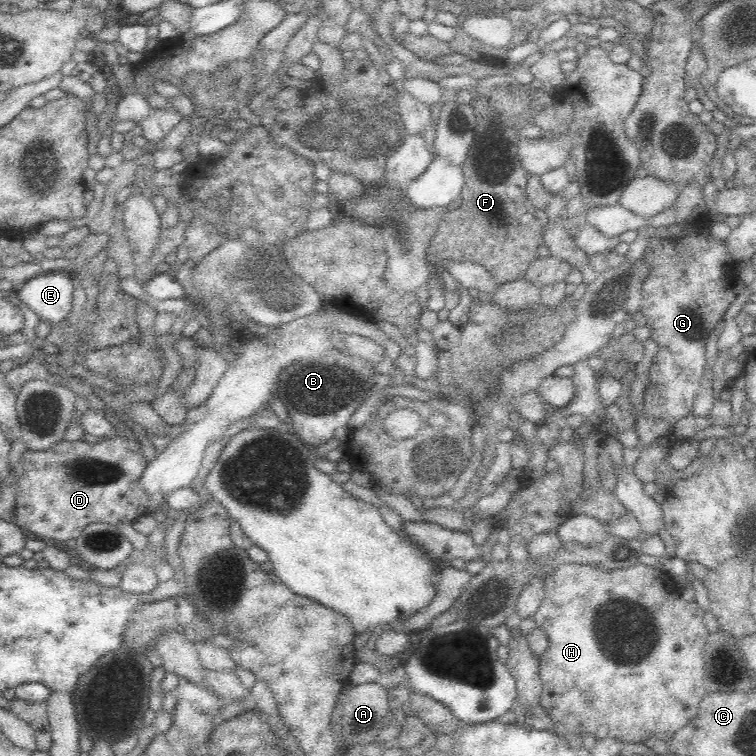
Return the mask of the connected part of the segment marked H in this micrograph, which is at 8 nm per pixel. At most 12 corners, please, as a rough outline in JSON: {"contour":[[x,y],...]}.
{"contour":[[660,566],[544,580],[555,736],[669,739],[704,613]]}

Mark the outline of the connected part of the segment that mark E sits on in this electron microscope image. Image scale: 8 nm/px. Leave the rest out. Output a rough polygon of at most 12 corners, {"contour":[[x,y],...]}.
{"contour":[[42,273],[15,295],[57,324],[71,311],[74,278]]}

